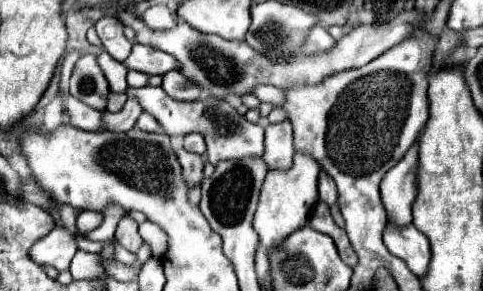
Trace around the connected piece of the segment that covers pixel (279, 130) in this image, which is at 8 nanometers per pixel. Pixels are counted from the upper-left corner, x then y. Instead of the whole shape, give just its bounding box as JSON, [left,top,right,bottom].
[265,122,293,170]

